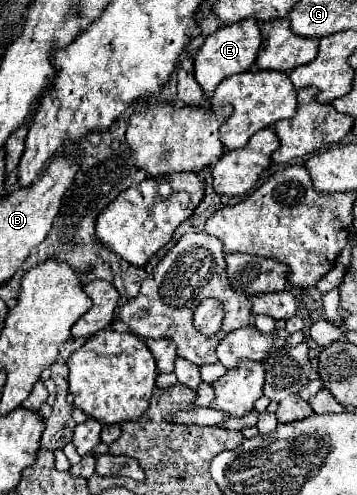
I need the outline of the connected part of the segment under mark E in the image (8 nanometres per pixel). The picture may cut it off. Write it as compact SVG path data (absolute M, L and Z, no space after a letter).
M245 19L245 21L221 27L219 31L215 31L213 35L209 35L205 39L205 43L201 45L201 49L195 55L195 79L197 79L197 83L201 85L201 89L207 95L211 95L225 77L251 69L251 65L257 59L259 47L261 47L261 31L259 31L257 19Z

